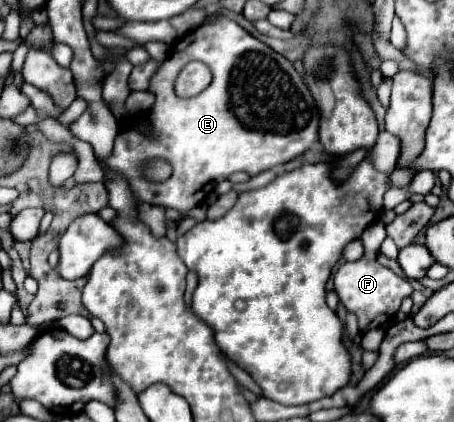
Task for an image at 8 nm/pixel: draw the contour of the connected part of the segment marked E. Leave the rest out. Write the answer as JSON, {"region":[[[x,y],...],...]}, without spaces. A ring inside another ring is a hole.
{"region":[[[219,16],[213,24],[199,26],[197,30],[189,32],[181,42],[177,42],[173,46],[173,54],[161,64],[157,74],[153,76],[149,92],[153,92],[157,98],[149,112],[155,136],[145,138],[137,130],[121,130],[119,138],[115,140],[113,156],[99,164],[103,168],[113,168],[119,174],[127,176],[131,188],[143,202],[173,208],[181,214],[181,220],[187,216],[191,208],[201,204],[213,192],[213,188],[229,174],[245,172],[253,178],[263,170],[271,170],[301,156],[319,140],[319,110],[295,66],[285,56],[281,56],[261,40],[253,38],[237,22],[225,16]],[[191,60],[205,62],[211,68],[213,82],[199,96],[183,100],[173,92],[173,82],[179,70]],[[157,158],[167,160],[171,164],[173,174],[169,176],[169,180],[151,182],[145,178],[147,164]]]}

